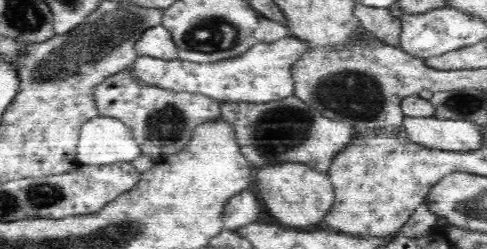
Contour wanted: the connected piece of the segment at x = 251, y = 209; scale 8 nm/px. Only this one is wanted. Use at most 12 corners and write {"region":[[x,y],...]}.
{"region":[[248,189],[223,208],[225,229],[236,231],[260,216],[260,202]]}

